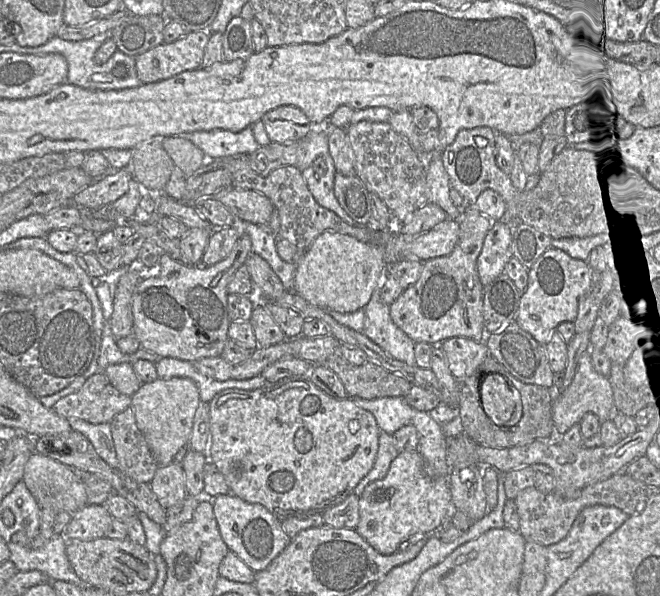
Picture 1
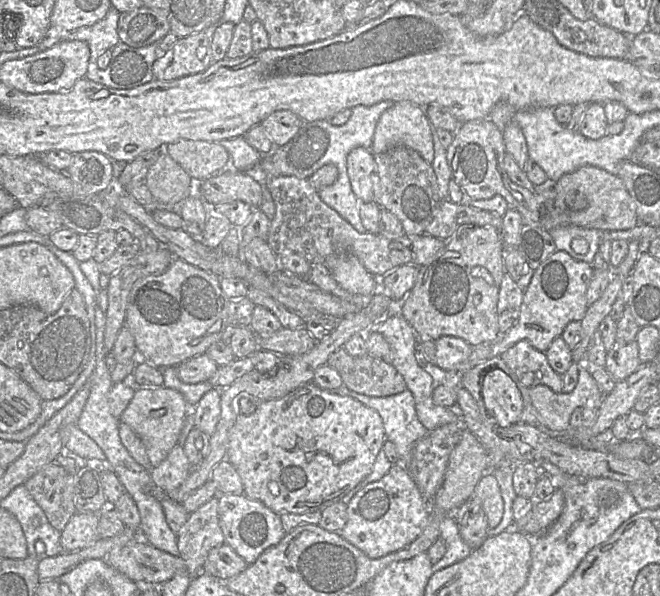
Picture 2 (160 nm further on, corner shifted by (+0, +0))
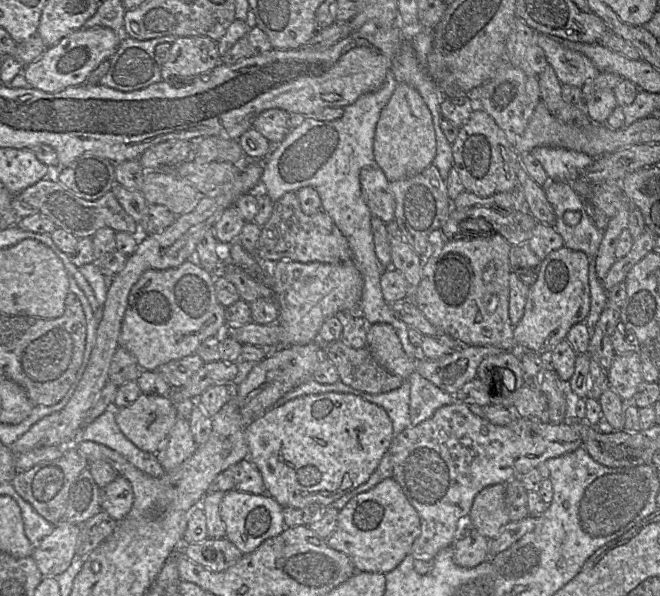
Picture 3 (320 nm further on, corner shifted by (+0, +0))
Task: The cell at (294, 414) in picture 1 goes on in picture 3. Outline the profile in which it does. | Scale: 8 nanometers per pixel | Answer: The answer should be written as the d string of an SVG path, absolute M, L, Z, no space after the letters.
M353 394L306 395L272 407L245 428L248 459L260 471L266 494L282 507L330 506L341 496L367 482L388 452L394 437L392 422L383 408Z

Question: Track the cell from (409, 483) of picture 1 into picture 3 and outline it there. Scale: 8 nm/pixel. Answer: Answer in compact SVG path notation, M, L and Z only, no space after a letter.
M389 477L351 498L339 511L335 530L324 541L329 547L346 554L356 572L386 574L410 553L420 533L421 523L417 511L409 503L399 483Z

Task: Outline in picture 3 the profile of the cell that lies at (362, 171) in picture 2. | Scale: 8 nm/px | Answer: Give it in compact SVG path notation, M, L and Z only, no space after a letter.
M375 164L366 166L361 169L359 179L362 195L372 216L385 224L394 221L395 200L389 188L390 182L382 170Z

